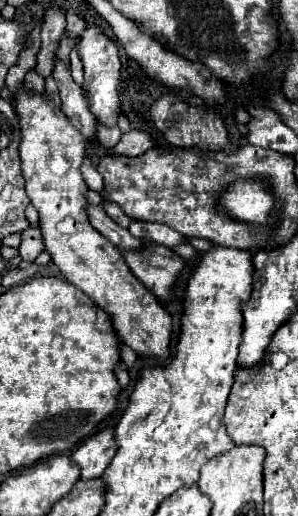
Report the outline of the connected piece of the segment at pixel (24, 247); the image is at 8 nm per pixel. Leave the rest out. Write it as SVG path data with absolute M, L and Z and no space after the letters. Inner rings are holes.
M26 228L22 232L22 244L18 248L20 252L20 258L22 260L28 260L28 262L34 262L34 258L44 250L44 244L42 244L42 234L40 234L40 228Z

